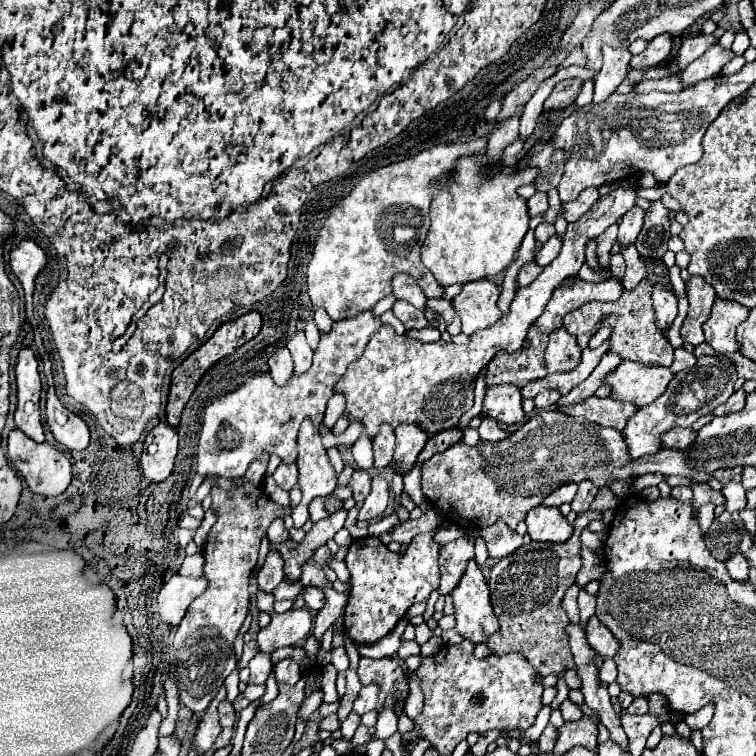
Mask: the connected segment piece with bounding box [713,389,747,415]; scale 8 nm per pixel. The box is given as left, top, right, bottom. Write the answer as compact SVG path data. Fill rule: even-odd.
M743 389L735 391L735 393L729 397L727 403L719 405L719 407L713 411L713 415L729 415L729 413L737 413L737 411L741 411L743 405L745 405L745 397L747 397L747 395L745 395Z

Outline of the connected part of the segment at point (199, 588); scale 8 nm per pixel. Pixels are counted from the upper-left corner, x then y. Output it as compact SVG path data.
M177 574L169 581L165 581L157 595L157 611L161 613L161 619L167 621L171 627L173 623L182 621L191 601L199 597L205 589L207 589L205 577L191 579Z

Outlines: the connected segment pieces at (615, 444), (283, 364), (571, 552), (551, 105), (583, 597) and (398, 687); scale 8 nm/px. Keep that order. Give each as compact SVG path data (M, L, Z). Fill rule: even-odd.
M543 409L505 441L481 441L475 447L459 443L433 455L423 463L421 485L425 497L449 523L485 529L501 519L515 529L533 507L541 505L541 501L563 483L593 481L593 485L601 489L613 481L645 473L661 473L665 477L681 475L693 481L709 479L705 469L693 469L693 465L689 465L685 451L663 447L655 455L633 461L625 437L619 431Z
M279 347L275 351L275 355L269 359L269 371L273 381L277 381L277 385L283 385L285 381L289 381L289 377L293 375L293 361L287 347Z
M591 511L575 519L573 537L567 543L537 543L521 545L513 555L499 559L489 573L491 603L499 619L501 631L491 635L487 645L495 655L521 653L537 669L539 675L561 673L565 667L573 669L573 655L569 653L569 641L565 637L565 625L569 617L561 607L565 591L575 583L575 575L581 569L581 531L595 519L601 519L603 513Z
M565 79L565 81L561 81L553 89L551 97L545 101L545 109L565 109L565 107L573 105L577 95L579 95L581 85L583 85L581 79Z
M585 589L579 591L579 611L581 611L581 625L587 627L587 621L595 615L595 595L589 595Z
M361 657L359 667L357 667L357 675L359 675L363 685L379 683L383 687L383 693L379 697L379 707L383 705L387 695L397 694L400 698L396 705L396 711L400 717L399 707L401 707L404 715L404 703L409 696L410 688L405 677L405 671L397 659L393 659L393 657L365 659L365 657Z

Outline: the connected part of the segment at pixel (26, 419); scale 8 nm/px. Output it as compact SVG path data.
M23 347L19 351L15 375L17 375L17 397L19 397L17 411L15 411L15 423L33 441L43 443L45 435L43 435L41 411L39 411L43 387L41 387L41 377L37 369L37 357L33 355L31 349Z

